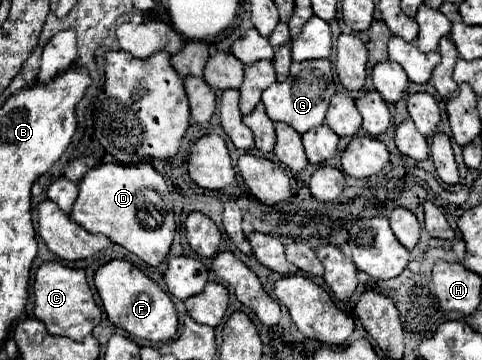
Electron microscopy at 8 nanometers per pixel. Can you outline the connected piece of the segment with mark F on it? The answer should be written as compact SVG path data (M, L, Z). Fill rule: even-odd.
M114 259L102 265L94 275L96 291L102 299L108 319L138 339L148 341L172 341L178 333L178 313L166 291L162 291L148 275L144 275L130 261Z

